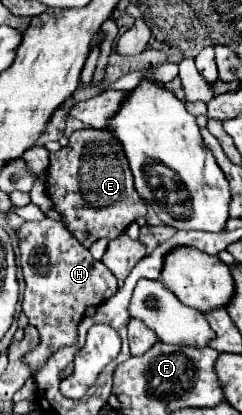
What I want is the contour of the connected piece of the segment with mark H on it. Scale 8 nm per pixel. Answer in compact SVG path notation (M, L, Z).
M47 216L39 222L23 222L17 228L17 240L21 250L19 266L25 280L23 312L41 334L41 344L25 356L25 362L31 370L39 370L57 348L75 344L77 324L87 306L99 306L111 298L117 290L117 278L85 246L79 246L79 240L61 222Z

